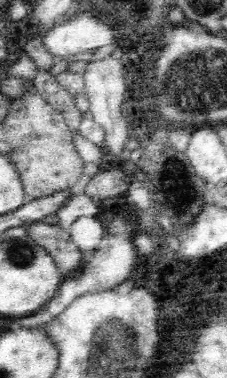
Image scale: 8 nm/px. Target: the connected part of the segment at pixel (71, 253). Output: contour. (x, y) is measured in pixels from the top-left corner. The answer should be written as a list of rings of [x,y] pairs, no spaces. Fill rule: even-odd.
[[[39,221],[31,223],[27,235],[47,250],[64,277],[78,272],[82,253],[71,241],[69,231],[59,225],[53,226]]]

